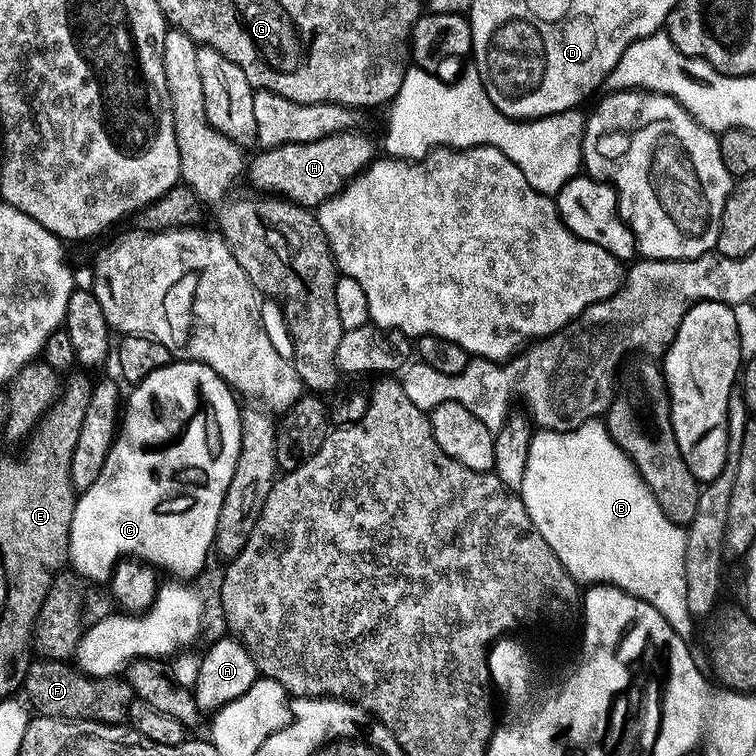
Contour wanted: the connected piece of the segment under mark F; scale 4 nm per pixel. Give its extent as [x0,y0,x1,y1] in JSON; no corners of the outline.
[23,659,134,724]

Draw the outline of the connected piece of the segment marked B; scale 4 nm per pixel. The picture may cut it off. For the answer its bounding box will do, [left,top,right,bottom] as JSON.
[518,419,694,637]

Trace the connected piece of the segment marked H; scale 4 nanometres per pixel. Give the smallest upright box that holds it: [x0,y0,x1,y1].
[246,130,377,210]

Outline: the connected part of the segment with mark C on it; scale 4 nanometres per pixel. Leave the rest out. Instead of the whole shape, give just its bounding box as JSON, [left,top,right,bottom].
[68,360,241,581]

